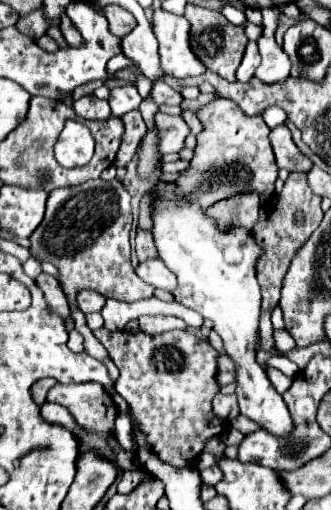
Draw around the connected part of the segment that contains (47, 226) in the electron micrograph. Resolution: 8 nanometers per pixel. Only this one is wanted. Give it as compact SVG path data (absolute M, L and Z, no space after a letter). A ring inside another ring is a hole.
M117 179L105 185L105 189L99 187L89 189L89 185L55 189L49 193L47 211L41 225L29 237L31 253L35 253L41 261L49 261L57 267L59 283L69 301L75 329L85 339L85 351L107 367L111 381L117 381L119 369L115 367L107 351L101 349L101 343L95 339L95 335L89 331L85 323L85 313L77 307L77 291L93 289L105 297L115 297L121 301L139 301L153 297L155 287L147 285L137 277L129 259L129 231L131 231L129 199L131 197L127 189Z

